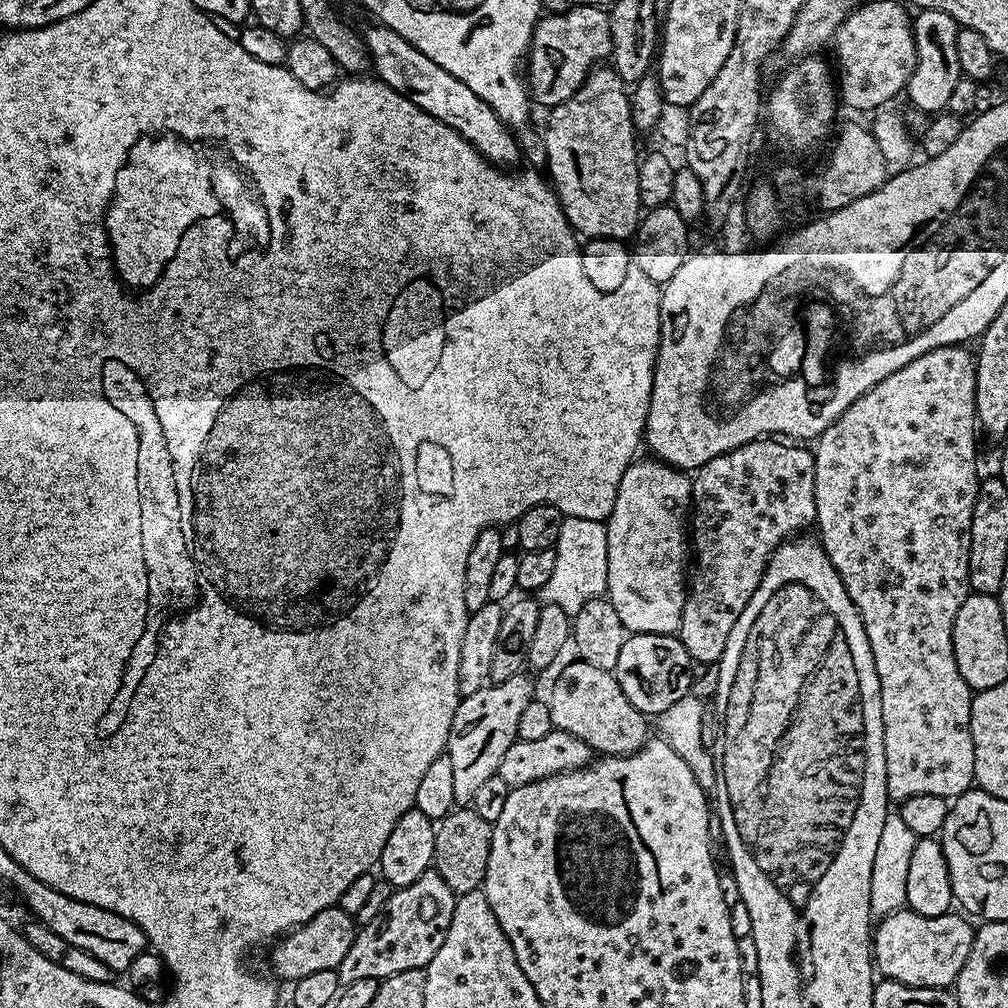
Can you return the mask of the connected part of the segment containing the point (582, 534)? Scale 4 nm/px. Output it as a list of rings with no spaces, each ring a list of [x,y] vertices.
[[[567,516],[563,520],[555,549],[554,571],[538,596],[543,603],[558,605],[564,612],[575,614],[588,599],[601,597],[607,591],[607,525],[600,520]]]

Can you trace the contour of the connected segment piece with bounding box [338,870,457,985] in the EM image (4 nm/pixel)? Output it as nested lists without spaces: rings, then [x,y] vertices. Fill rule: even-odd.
[[[435,870],[424,872],[422,878],[418,878],[418,882],[410,882],[410,886],[395,889],[390,894],[386,906],[382,906],[382,910],[378,910],[378,915],[370,922],[359,925],[354,942],[350,946],[350,950],[346,950],[346,958],[342,958],[338,969],[341,985],[359,982],[362,978],[374,978],[382,981],[388,976],[402,974],[402,970],[427,968],[430,958],[434,958],[434,954],[438,954],[438,946],[442,946],[442,942],[446,938],[446,930],[450,926],[450,918],[454,914],[456,898],[456,893],[450,890],[450,886],[446,886],[446,882],[442,882],[442,878]]]

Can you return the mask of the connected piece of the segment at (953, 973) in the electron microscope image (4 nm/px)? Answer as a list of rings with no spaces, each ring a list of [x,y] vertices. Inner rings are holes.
[[[901,910],[883,917],[875,925],[872,933],[872,958],[875,971],[885,980],[902,982],[906,986],[951,989],[955,985],[966,958],[970,958],[970,946],[976,937],[973,921],[963,915],[960,916],[955,916],[955,911],[952,910],[941,916],[923,916]]]

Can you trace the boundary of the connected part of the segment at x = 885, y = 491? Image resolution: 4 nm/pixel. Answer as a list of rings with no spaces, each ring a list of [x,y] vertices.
[[[947,344],[941,348],[930,350],[918,358],[914,358],[914,362],[906,362],[906,366],[902,366],[902,370],[894,370],[894,374],[890,374],[890,378],[882,378],[882,382],[878,382],[878,386],[874,386],[866,394],[862,394],[862,398],[858,398],[853,402],[853,404],[819,436],[814,444],[814,455],[816,458],[816,469],[814,470],[814,494],[816,495],[815,527],[817,529],[820,528],[820,532],[818,531],[819,542],[826,550],[826,554],[830,558],[834,570],[838,570],[838,574],[846,586],[846,594],[850,594],[852,605],[856,607],[857,612],[859,612],[860,620],[864,624],[864,629],[866,630],[866,638],[870,642],[870,650],[874,658],[878,682],[880,683],[882,726],[884,727],[884,753],[886,754],[886,786],[888,787],[888,799],[892,802],[899,802],[911,796],[917,796],[918,794],[938,794],[945,798],[955,798],[969,791],[969,789],[973,787],[976,778],[974,774],[974,738],[970,734],[970,706],[972,705],[974,692],[973,689],[968,687],[968,683],[964,681],[962,674],[958,674],[958,666],[954,658],[954,646],[952,645],[952,631],[954,630],[954,618],[958,614],[958,606],[962,606],[962,602],[970,594],[968,586],[970,522],[974,514],[974,502],[976,501],[976,495],[980,489],[980,481],[982,479],[981,473],[976,473],[976,432],[978,436],[978,421],[976,418],[976,362],[973,353],[971,351],[968,353],[966,349],[967,347],[959,344]]]

